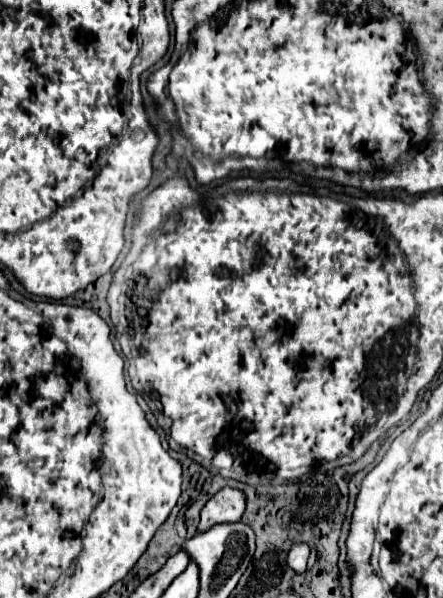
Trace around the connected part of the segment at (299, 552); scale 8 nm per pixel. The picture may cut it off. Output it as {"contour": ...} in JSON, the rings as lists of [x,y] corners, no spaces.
{"contour":[[[305,543],[293,545],[293,549],[287,553],[287,565],[289,565],[295,573],[303,573],[303,571],[305,571],[307,559],[309,559],[309,547],[307,547]]]}

